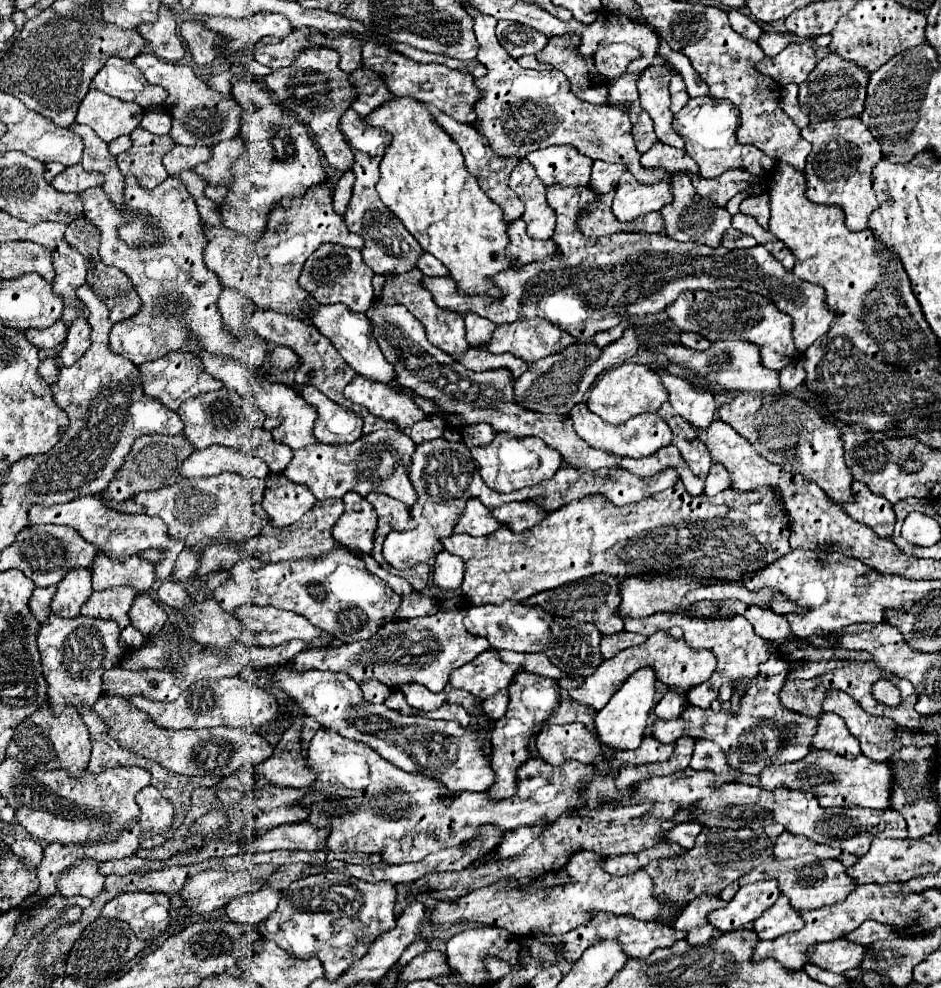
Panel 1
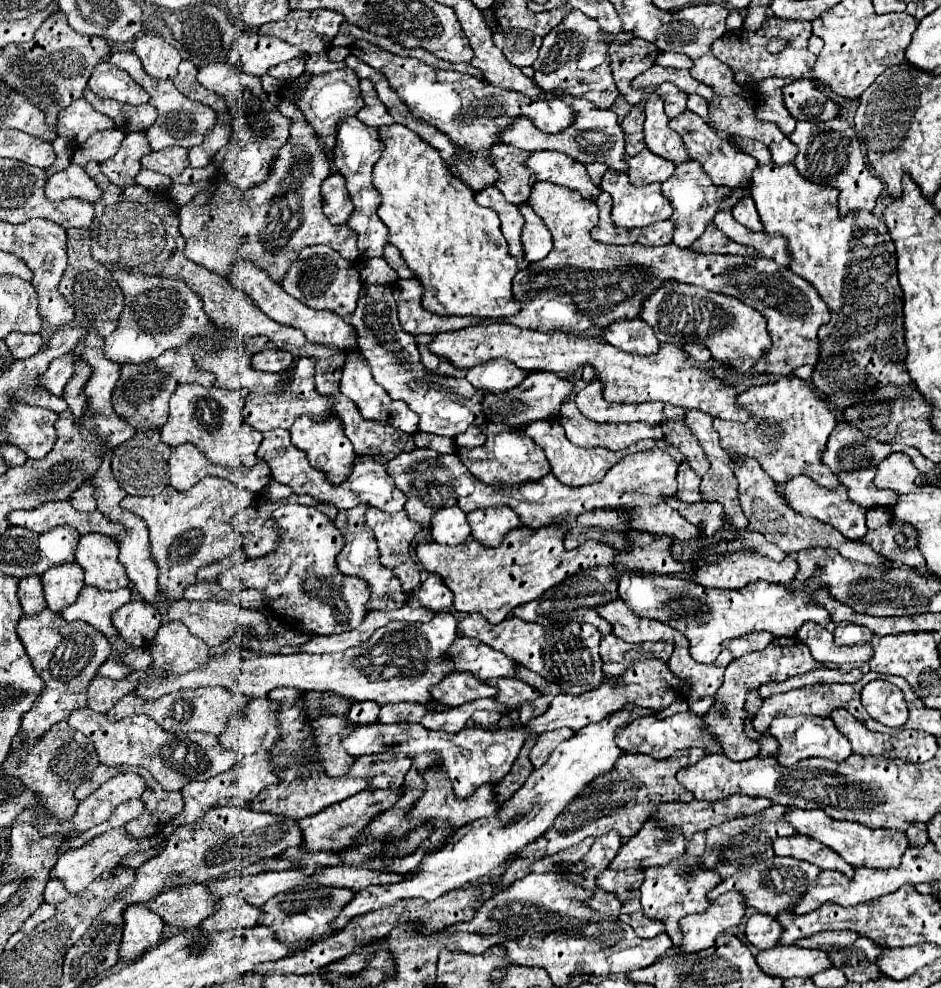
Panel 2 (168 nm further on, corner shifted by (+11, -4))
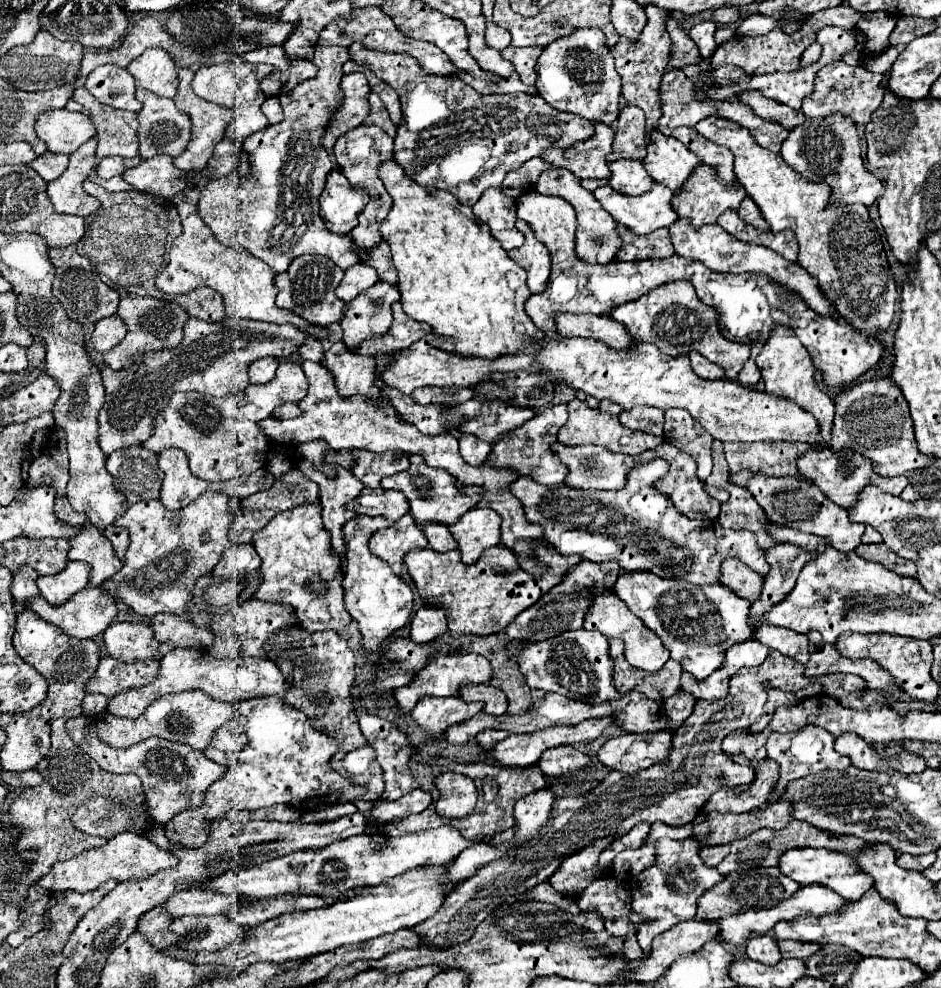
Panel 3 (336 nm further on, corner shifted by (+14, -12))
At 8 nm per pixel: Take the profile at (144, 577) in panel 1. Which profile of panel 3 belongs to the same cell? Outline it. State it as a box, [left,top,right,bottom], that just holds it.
[69,524,121,588]

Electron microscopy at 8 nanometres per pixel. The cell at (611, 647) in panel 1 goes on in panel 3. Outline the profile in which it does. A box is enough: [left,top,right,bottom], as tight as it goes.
[609,638,681,700]

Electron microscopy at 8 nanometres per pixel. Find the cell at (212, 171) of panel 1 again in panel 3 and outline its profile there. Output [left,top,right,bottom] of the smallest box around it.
[173,68,231,172]

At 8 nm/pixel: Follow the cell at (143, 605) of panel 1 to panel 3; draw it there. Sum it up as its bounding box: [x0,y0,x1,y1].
[103,622,157,662]

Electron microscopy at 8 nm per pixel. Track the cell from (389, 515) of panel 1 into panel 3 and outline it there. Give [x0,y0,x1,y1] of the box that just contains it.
[369,514,427,576]

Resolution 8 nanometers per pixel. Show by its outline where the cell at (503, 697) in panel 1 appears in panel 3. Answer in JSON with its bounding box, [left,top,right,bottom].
[475,730,509,748]

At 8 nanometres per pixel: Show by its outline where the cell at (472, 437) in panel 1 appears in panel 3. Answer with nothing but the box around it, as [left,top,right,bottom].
[459,434,491,466]

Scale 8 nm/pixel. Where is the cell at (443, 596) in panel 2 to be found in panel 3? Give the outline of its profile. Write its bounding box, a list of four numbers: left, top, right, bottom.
[411,604,447,642]

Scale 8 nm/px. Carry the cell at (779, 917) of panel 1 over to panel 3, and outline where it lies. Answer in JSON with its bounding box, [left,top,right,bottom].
[747,934,781,964]

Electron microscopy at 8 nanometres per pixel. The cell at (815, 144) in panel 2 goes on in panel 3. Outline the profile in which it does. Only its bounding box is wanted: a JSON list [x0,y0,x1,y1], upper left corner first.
[781,114,883,206]

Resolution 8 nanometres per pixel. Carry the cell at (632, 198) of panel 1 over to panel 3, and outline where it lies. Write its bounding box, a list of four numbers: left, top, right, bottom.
[593,184,677,236]

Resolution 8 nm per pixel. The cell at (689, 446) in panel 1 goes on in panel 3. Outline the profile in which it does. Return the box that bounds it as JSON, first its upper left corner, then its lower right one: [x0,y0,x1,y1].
[663,408,711,480]

